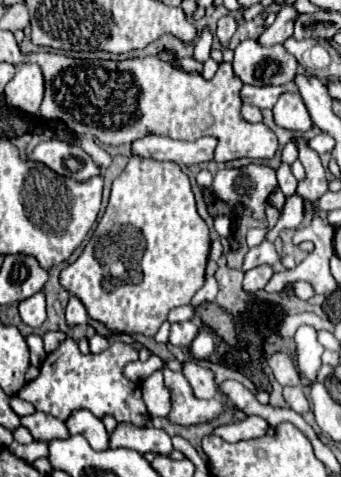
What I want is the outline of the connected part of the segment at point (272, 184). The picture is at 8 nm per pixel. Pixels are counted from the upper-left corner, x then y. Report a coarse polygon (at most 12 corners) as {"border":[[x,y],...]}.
{"border":[[264,164],[224,168],[214,176],[222,202],[264,218],[276,172]]}

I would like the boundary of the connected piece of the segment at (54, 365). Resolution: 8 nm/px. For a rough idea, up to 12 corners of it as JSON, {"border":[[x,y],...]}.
{"border":[[66,338],[18,396],[62,422],[76,410],[146,426],[138,360],[118,340],[82,354]]}

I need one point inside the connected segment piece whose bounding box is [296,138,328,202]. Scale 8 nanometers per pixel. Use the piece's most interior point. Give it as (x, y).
(314, 184)

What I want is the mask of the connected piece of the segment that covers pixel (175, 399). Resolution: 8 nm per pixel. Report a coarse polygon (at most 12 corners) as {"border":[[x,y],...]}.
{"border":[[164,366],[164,386],[172,410],[166,418],[178,426],[218,418],[226,404],[196,398],[182,372]]}

